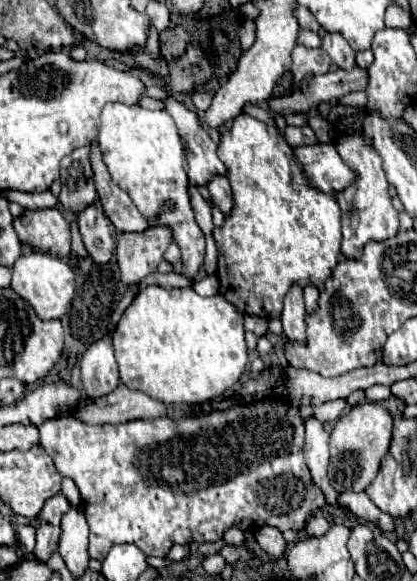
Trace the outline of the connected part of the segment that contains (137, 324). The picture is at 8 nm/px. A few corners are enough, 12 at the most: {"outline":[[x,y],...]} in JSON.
{"outline":[[148,286],[118,322],[120,380],[202,404],[248,364],[220,294]]}

